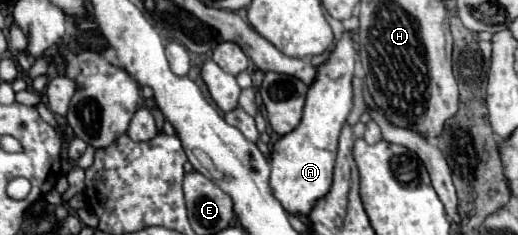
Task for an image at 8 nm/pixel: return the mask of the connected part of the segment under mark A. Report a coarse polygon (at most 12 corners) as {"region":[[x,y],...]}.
{"region":[[347,32],[273,144],[269,186],[293,216],[331,188],[353,108]]}

